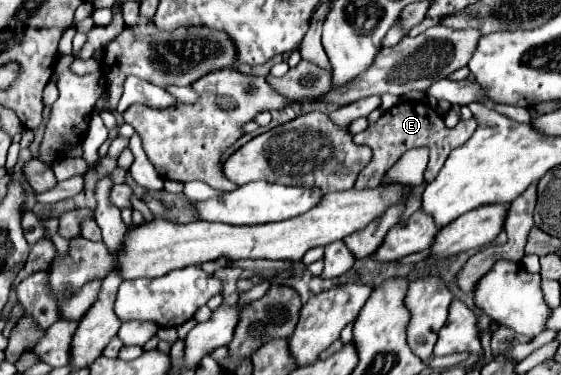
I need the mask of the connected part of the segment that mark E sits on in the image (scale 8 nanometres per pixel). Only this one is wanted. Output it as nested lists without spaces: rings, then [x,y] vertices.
[[[406,100],[406,102],[400,102],[400,106],[388,110],[378,122],[370,124],[367,128],[367,117],[360,117],[354,120],[349,126],[351,134],[354,136],[354,142],[356,144],[366,144],[372,148],[374,156],[372,156],[372,162],[360,172],[358,180],[356,180],[356,188],[358,190],[368,190],[368,188],[378,188],[380,182],[382,182],[382,176],[388,172],[388,168],[392,168],[396,164],[396,160],[410,148],[416,148],[416,146],[428,146],[430,148],[430,162],[428,162],[428,168],[426,168],[426,182],[434,180],[438,170],[442,168],[444,160],[448,158],[448,154],[466,144],[470,140],[470,136],[474,134],[476,130],[476,118],[472,116],[470,120],[460,120],[452,130],[444,126],[444,120],[442,116],[432,108],[428,106],[426,102],[416,102],[416,100]]]

